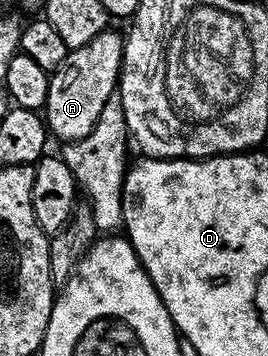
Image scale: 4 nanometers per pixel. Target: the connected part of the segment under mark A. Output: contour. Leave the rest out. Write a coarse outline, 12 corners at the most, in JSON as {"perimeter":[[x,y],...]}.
{"perimeter":[[113,30],[71,49],[42,112],[60,142],[86,138],[117,91]]}

